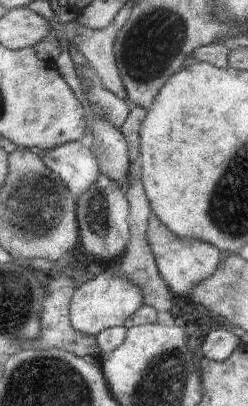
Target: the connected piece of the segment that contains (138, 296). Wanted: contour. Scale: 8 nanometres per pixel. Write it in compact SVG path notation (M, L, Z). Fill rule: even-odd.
M116 269L107 270L88 280L80 281L71 300L71 322L81 334L95 337L101 331L123 326L125 320L144 305L144 296L127 278L121 278Z

